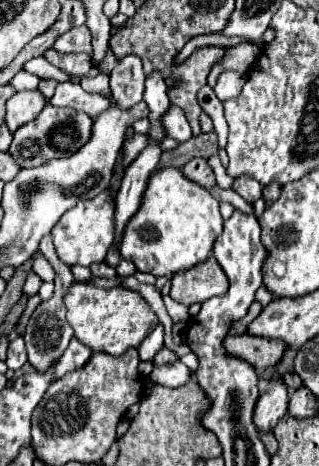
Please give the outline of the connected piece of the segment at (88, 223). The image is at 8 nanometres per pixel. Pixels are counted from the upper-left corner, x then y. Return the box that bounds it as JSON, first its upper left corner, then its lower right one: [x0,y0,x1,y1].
[52,133,150,265]

